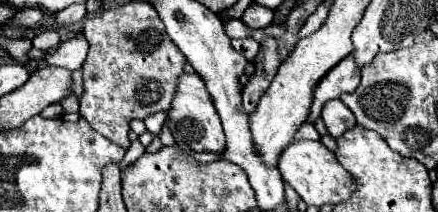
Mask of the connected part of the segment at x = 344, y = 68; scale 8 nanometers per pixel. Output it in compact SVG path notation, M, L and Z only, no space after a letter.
M348 56L340 64L336 64L314 88L314 98L312 98L308 122L316 122L320 118L322 106L328 100L340 98L340 94L346 94L346 92L354 92L358 88L358 84L360 84L360 70L354 64L352 56Z

